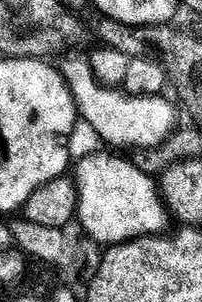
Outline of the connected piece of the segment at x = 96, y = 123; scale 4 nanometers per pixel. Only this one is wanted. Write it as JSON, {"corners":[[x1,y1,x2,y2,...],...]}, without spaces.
{"corners":[[80,57,69,58,67,60,69,63,65,67,62,67,64,81,67,83,70,93,74,97,79,118,83,122,85,119,96,130,96,135,102,142,109,143,112,146,109,148,112,149,124,149,120,147,157,147,157,149,160,149,167,144,168,138,177,130,178,124,176,124,175,109,164,100,164,97,136,98,125,94,120,89,101,87,88,70,87,58,76,58]]}

